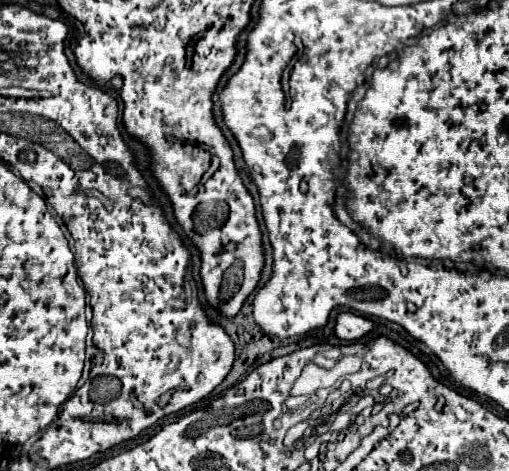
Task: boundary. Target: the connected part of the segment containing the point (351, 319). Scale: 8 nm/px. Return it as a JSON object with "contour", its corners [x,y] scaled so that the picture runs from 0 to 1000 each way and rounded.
{"contour":[[[670,662],[654,692],[654,709],[666,722],[705,722],[709,713],[717,713],[729,701],[733,701],[733,684],[717,671],[694,667],[694,662]]]}

